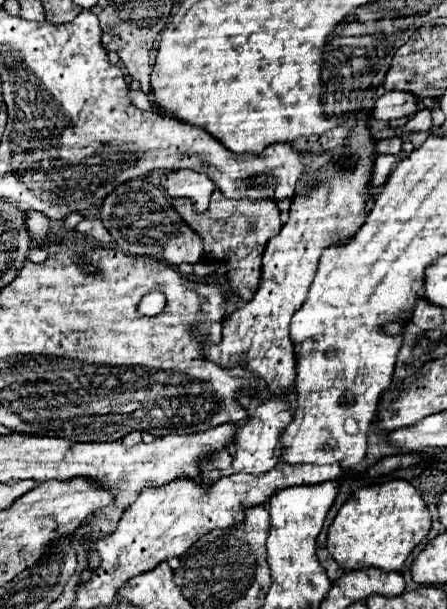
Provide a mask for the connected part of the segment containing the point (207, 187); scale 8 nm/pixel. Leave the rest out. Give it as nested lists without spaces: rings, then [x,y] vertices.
[[[174,171],[164,177],[164,187],[170,197],[190,197],[194,201],[196,211],[206,211],[210,195],[214,191],[214,183],[196,171]]]

